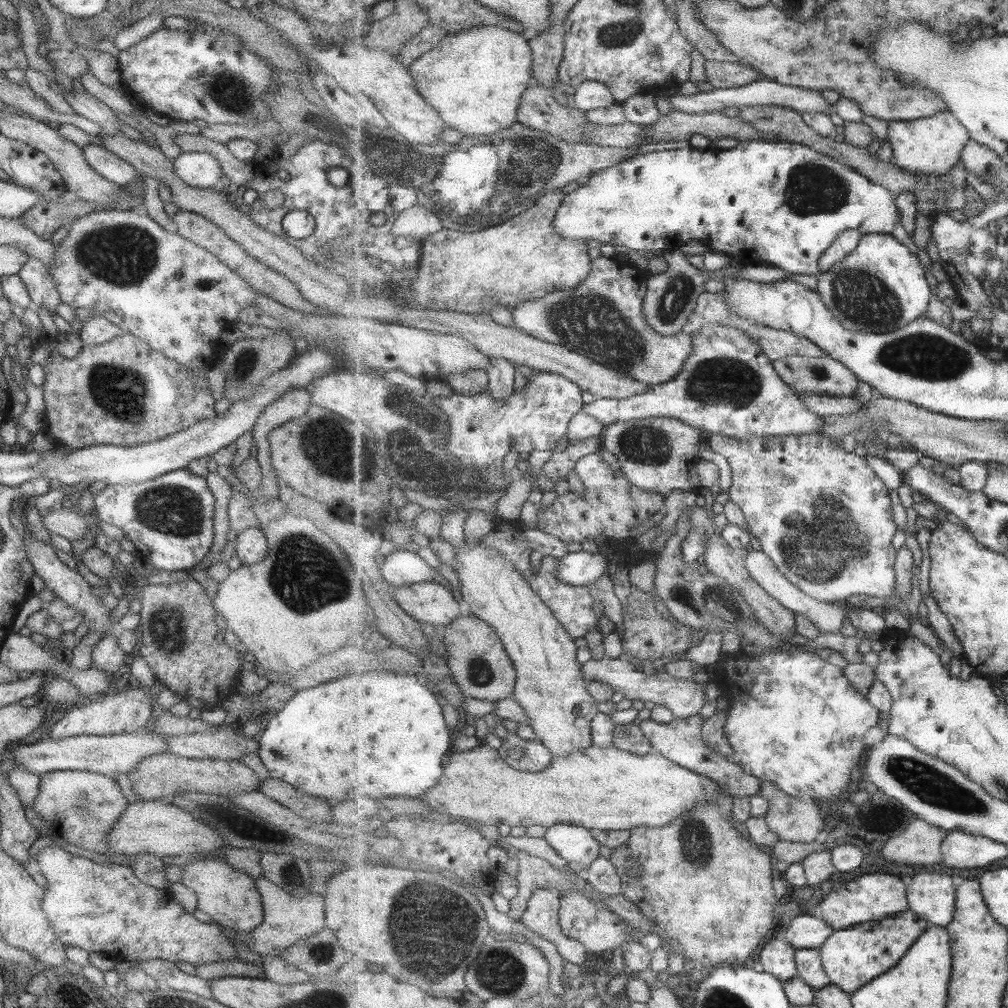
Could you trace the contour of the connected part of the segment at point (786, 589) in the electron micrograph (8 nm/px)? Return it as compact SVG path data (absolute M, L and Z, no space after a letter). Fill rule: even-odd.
M750 550L747 553L747 567L752 573L752 577L758 581L768 592L772 593L776 599L784 603L788 608L794 609L797 613L806 616L819 630L824 632L840 632L847 618L846 612L848 608L843 604L835 604L822 602L814 596L804 592L800 587L796 586L788 577L778 568L772 557L762 551Z

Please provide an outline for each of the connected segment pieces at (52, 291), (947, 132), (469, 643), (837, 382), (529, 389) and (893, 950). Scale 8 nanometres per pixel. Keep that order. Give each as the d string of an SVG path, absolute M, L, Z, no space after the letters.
M28 257L26 264L17 274L26 285L34 310L40 307L47 309L52 316L56 315L56 308L61 302L61 297L56 290L56 284L42 262L42 259Z
M949 111L920 120L891 121L888 139L894 148L893 162L896 166L912 174L944 176L950 175L961 162L962 151L972 138L968 128Z
M460 617L440 630L447 647L452 678L465 696L497 704L515 694L518 672L502 638L488 622L476 617Z
M790 355L775 362L782 378L799 394L822 394L830 396L855 396L861 378L846 363L830 356Z
M537 371L522 392L498 401L490 390L477 395L454 393L434 401L450 416L452 431L446 437L447 452L468 466L504 466L506 456L516 448L520 455L554 450L568 436L570 422L582 411L584 390L566 375Z
M910 909L898 918L865 922L847 930L836 931L821 948L824 966L833 984L847 993L858 992L882 974L890 972L914 948L914 945L929 930L931 922Z

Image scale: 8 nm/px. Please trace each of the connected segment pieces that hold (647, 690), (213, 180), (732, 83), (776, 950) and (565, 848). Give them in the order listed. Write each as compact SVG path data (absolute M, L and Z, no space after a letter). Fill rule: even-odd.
M605 658L598 660L590 660L584 665L585 678L591 682L606 682L616 688L617 692L624 694L630 700L642 700L644 702L652 702L658 705L668 706L675 712L677 719L691 718L700 715L702 708L709 702L706 699L706 688L693 679L678 679L668 673L663 675L655 674L648 676L644 672L640 672L636 668L636 664L632 664L627 659Z
M202 151L183 152L173 160L176 175L189 186L212 189L220 187L223 174L214 155Z
M708 60L706 71L708 71L708 81L712 82L716 88L741 87L766 78L762 71L740 61Z
M780 934L760 952L759 961L766 972L775 974L786 982L799 974L797 954L798 950Z
M558 824L545 835L550 844L564 857L574 872L584 875L601 857L602 843L592 830L584 826Z

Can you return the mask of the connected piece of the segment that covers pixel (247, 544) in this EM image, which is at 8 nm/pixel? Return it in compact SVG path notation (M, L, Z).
M261 526L239 532L234 544L243 565L260 563L268 555L268 542Z

